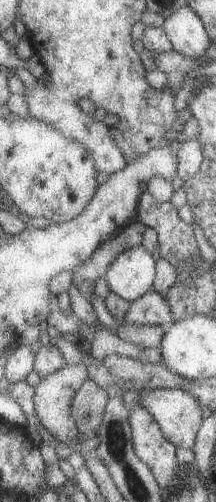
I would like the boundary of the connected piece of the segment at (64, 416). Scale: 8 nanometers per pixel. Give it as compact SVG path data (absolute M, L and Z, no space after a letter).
M82 360L74 366L65 366L50 376L41 378L36 388L36 412L45 427L54 438L55 443L63 442L69 447L79 446L83 438L79 430L79 421L75 421L72 414L73 400L79 394L83 384L89 379L88 362Z

